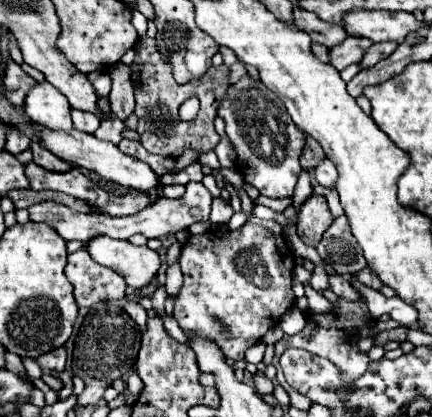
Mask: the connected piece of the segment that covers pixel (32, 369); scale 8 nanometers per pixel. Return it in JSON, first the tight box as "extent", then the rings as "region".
{"extent":[22,357,43,381],"region":[[[23,357],[22,361],[31,381],[34,381],[42,377],[43,371],[40,368],[40,366],[38,366],[36,360]]]}

